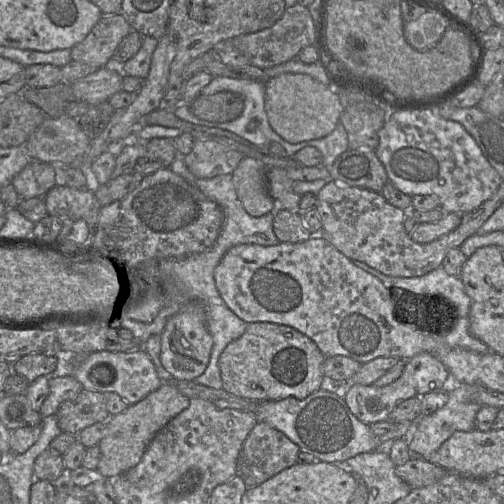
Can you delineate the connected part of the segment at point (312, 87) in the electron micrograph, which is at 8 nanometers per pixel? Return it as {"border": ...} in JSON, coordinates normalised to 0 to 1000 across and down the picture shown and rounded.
{"border":[[[562,145],[526,163],[526,220],[542,258],[585,286],[655,266],[673,242],[683,212],[661,177],[617,151]]]}

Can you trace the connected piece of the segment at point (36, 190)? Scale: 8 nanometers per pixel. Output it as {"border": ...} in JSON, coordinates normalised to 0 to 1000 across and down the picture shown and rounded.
{"border":[[[62,319],[22,365],[42,393],[85,391],[111,367],[111,335],[99,323]]]}

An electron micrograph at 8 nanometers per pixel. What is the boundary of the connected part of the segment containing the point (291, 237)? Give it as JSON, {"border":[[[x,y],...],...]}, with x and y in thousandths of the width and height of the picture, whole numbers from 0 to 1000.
{"border":[[[550,411],[542,435],[542,460],[554,480],[575,482],[605,478],[621,466],[593,419],[554,411]]]}

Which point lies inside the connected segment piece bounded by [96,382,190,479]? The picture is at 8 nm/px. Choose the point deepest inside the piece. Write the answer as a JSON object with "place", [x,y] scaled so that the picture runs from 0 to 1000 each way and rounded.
{"place":[252,861]}

